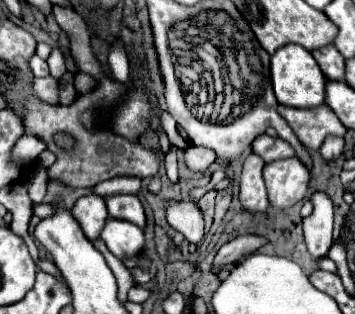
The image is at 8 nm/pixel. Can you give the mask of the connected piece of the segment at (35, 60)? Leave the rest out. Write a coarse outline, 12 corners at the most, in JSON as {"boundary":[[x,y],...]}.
{"boundary":[[38,54],[30,58],[34,76],[48,76],[48,64]]}

